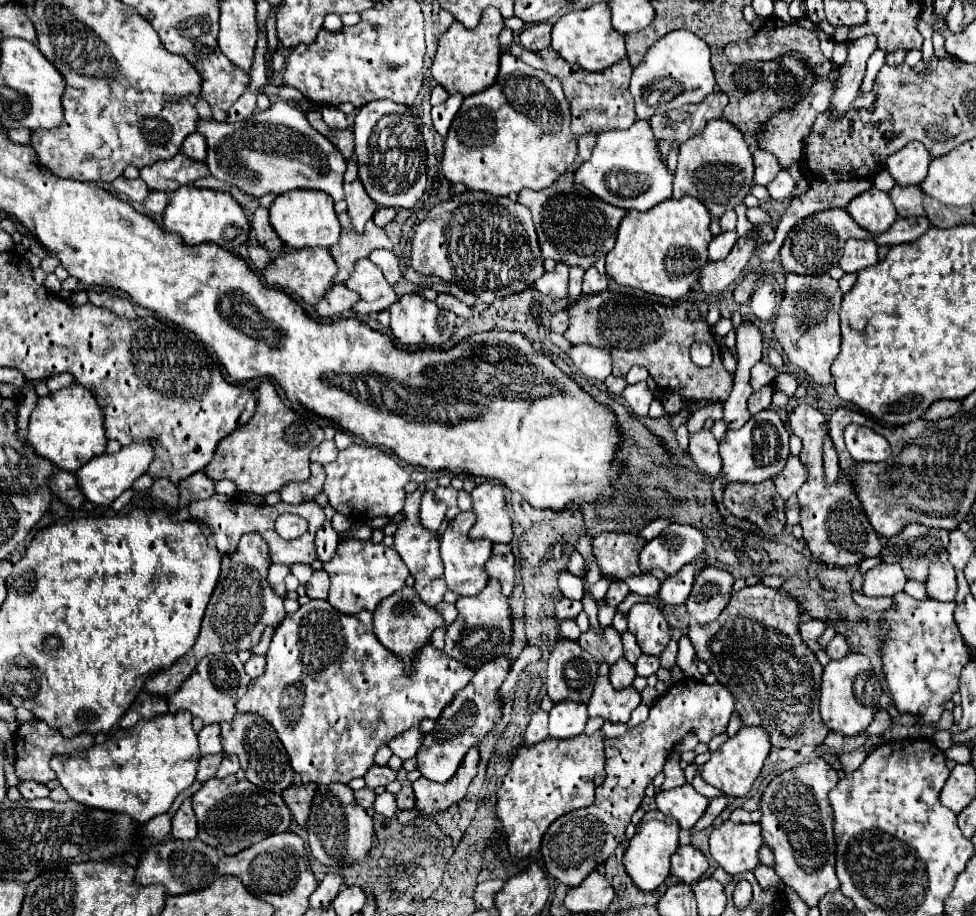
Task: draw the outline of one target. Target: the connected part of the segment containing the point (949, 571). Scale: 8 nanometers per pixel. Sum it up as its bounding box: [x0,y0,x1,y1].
[927,562,957,602]

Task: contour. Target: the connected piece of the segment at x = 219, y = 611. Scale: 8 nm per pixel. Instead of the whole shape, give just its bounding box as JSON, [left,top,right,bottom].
[145,534,285,698]

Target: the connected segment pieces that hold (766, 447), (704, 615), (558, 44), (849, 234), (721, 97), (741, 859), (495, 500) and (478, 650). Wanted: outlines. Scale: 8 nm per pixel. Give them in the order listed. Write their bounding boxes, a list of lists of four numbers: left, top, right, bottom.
[[719,410,789,484],[685,566,735,624],[551,2,627,72],[781,208,873,274],[649,92,729,162],[709,820,761,876],[469,482,513,542],[445,580,511,668]]

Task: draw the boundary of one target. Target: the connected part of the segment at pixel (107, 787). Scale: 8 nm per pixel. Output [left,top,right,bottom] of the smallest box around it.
[51,712,201,824]

